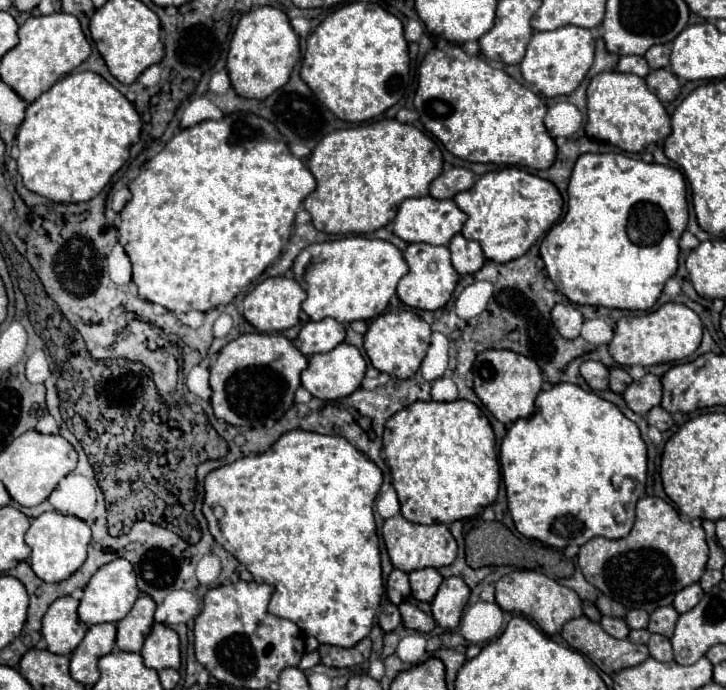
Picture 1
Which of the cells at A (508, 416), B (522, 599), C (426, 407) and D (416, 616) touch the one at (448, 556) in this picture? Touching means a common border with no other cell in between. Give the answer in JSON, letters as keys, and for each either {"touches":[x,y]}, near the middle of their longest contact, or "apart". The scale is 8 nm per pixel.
{"A":"apart","B":"apart","C":{"touches":[423,524]},"D":"apart"}

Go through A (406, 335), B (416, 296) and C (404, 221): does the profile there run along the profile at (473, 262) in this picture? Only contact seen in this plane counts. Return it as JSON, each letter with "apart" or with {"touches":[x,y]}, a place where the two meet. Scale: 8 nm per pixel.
{"A":"apart","B":{"touches":[451,262]},"C":{"touches":[453,236]}}

